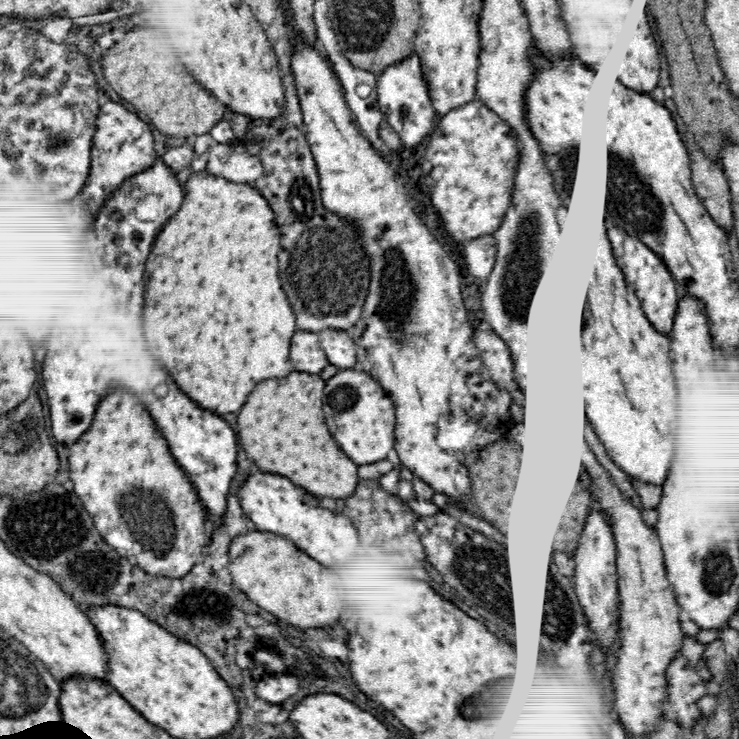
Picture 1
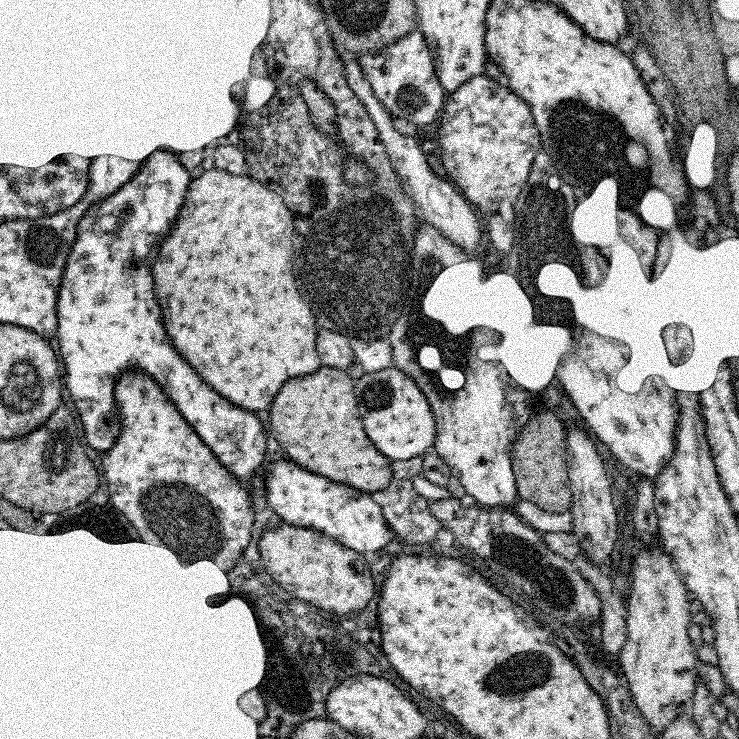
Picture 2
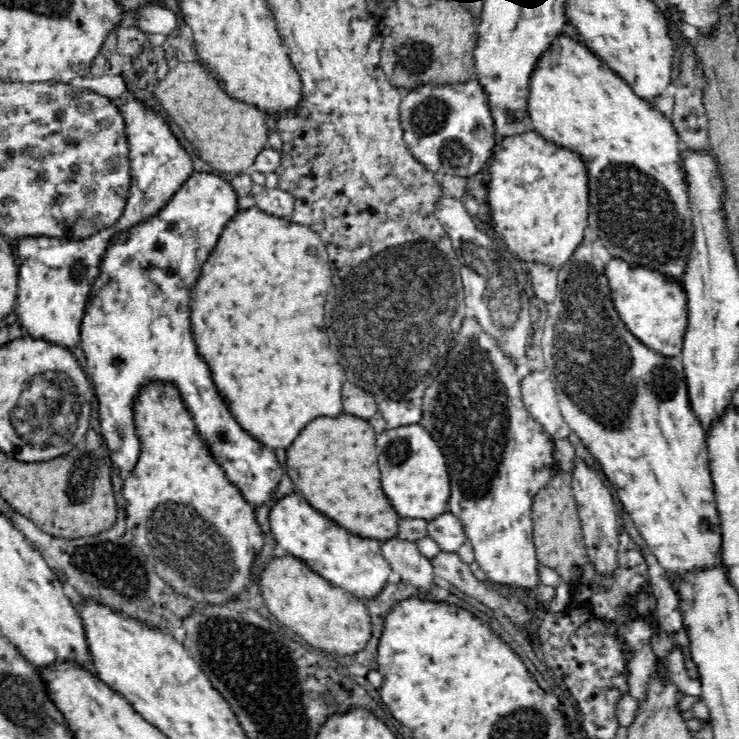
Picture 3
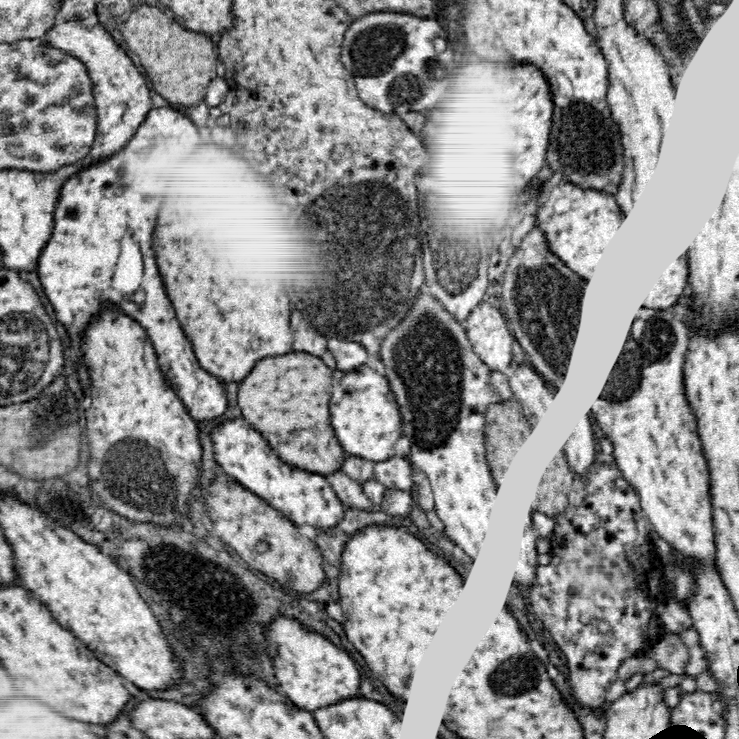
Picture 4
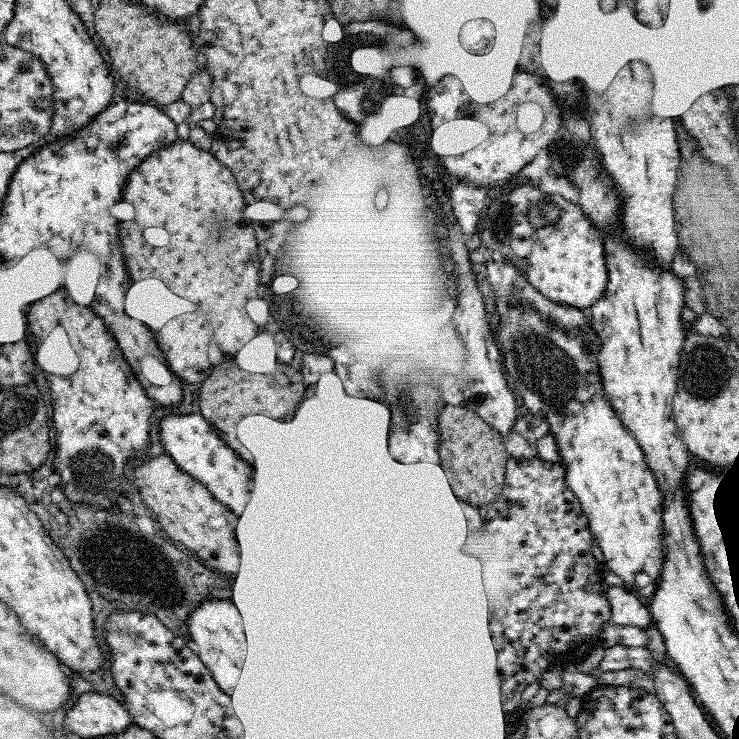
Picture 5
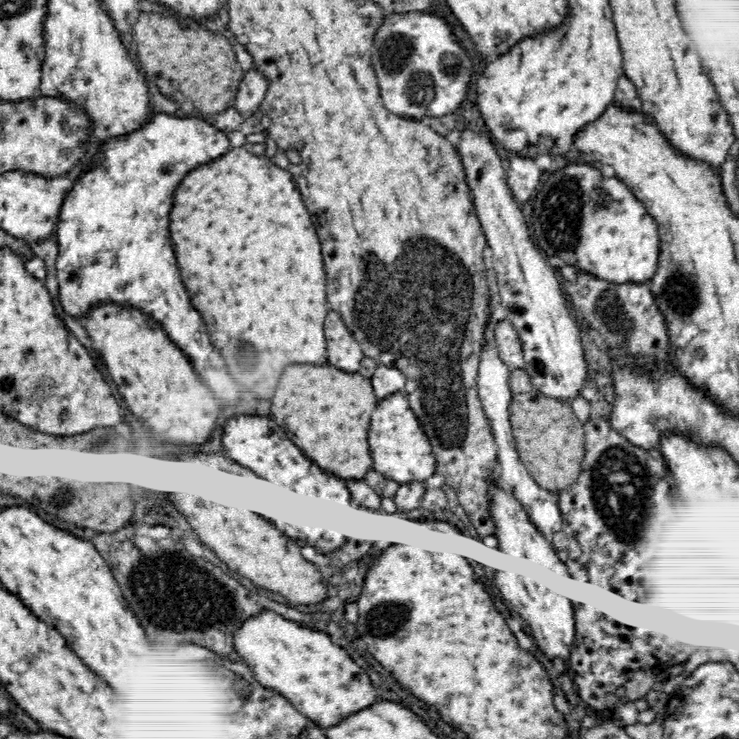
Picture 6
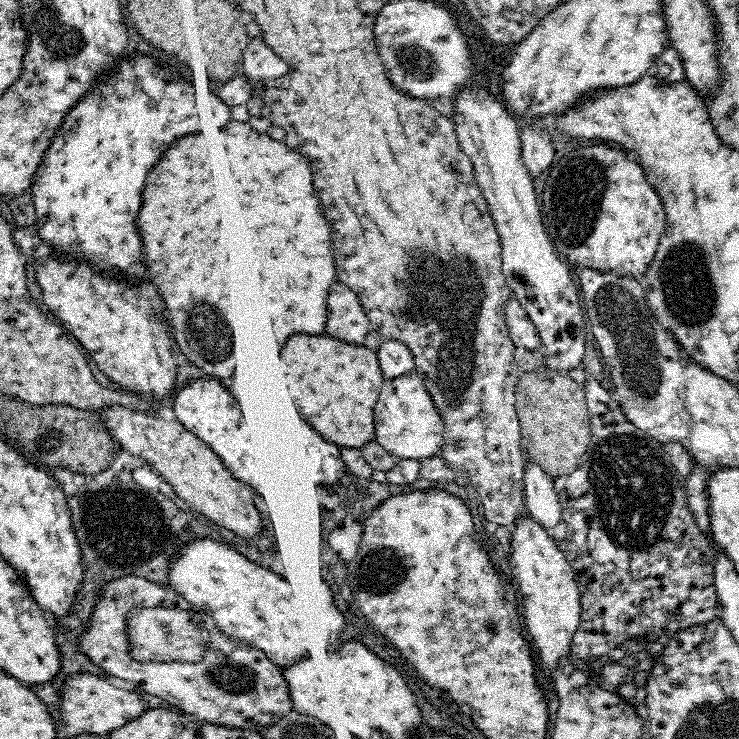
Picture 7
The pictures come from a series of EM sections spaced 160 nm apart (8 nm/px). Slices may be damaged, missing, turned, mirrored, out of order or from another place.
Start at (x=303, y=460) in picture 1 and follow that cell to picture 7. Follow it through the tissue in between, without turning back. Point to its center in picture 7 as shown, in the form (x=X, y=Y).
(x=333, y=383)

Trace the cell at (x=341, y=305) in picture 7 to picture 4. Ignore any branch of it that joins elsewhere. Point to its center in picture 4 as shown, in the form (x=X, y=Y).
(x=305, y=339)

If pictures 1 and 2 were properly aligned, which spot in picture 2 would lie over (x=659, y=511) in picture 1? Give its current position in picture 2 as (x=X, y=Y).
(x=648, y=478)

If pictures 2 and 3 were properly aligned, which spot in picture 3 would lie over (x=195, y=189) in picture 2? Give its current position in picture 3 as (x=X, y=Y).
(x=234, y=232)

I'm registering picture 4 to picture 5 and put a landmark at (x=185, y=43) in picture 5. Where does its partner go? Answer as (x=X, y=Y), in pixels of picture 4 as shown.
(x=205, y=35)

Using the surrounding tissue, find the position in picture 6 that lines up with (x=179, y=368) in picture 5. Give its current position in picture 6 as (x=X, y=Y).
(x=251, y=388)

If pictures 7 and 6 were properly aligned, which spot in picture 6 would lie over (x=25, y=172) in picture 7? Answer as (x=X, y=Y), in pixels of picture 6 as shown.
(x=47, y=199)

